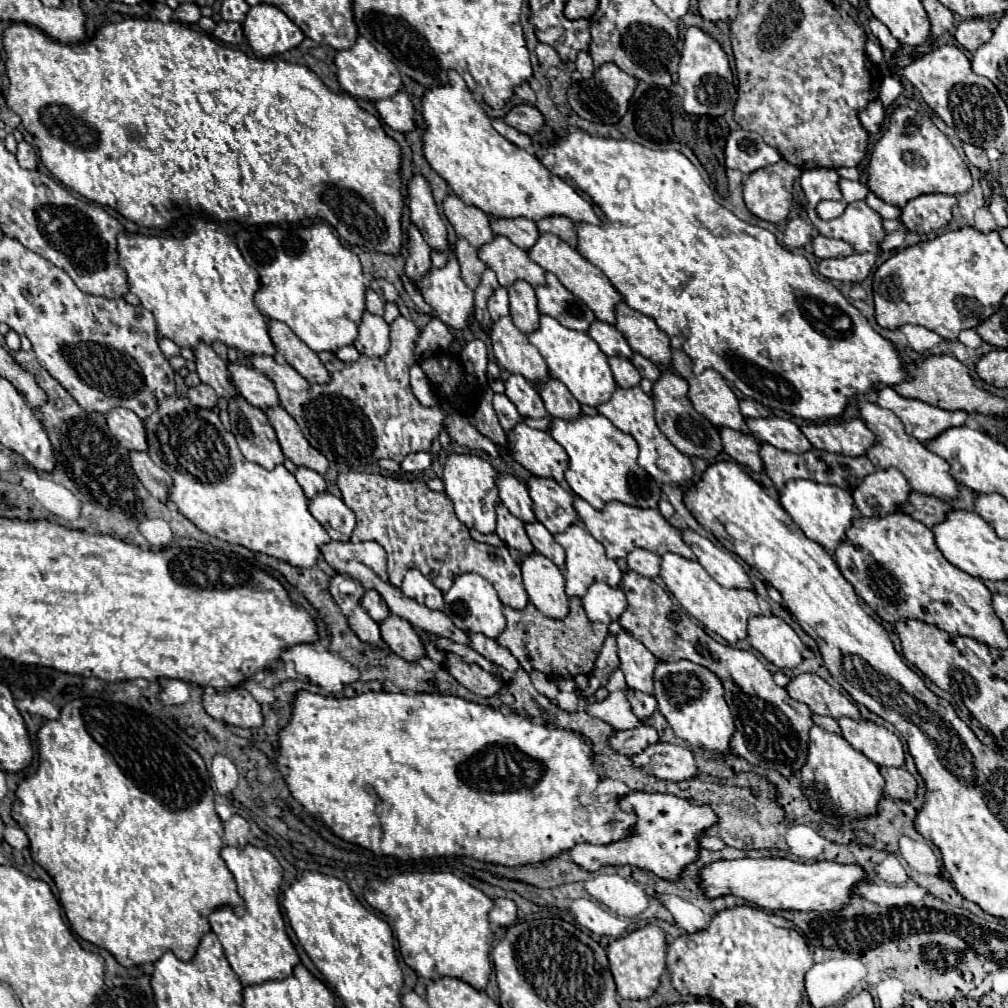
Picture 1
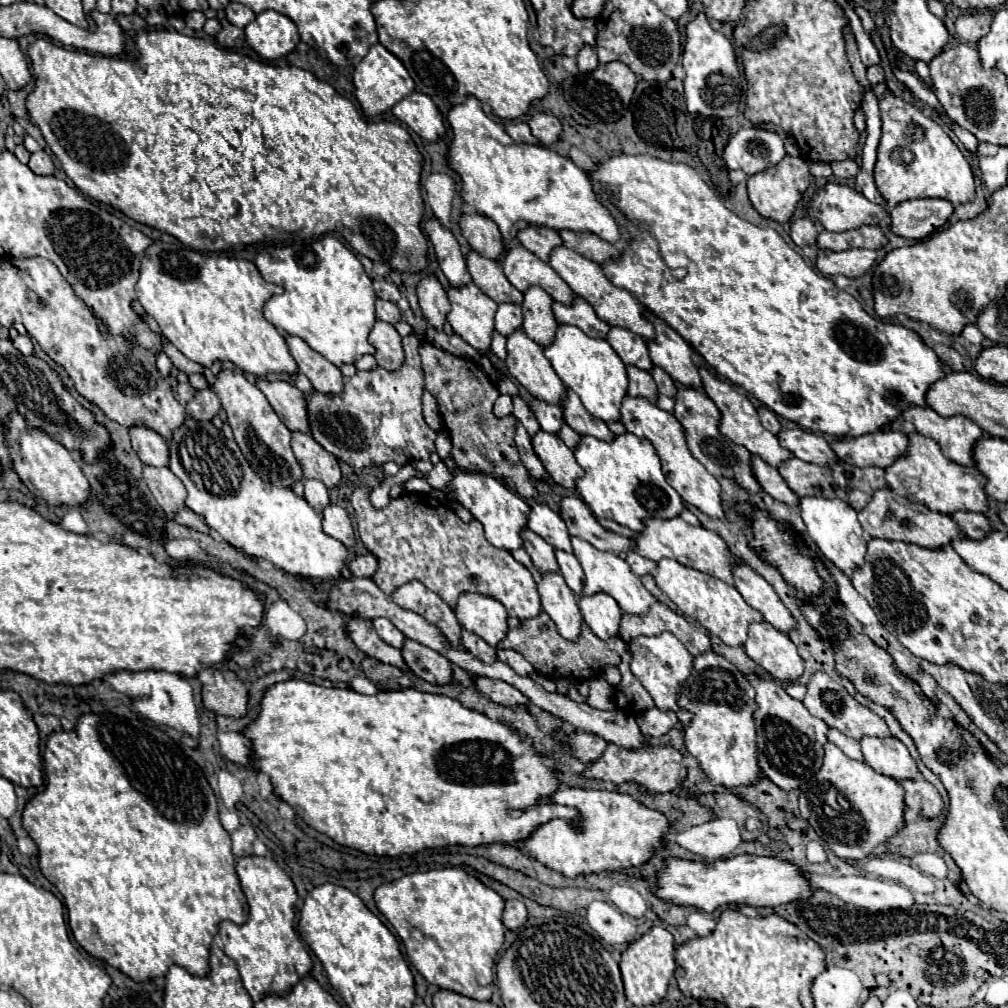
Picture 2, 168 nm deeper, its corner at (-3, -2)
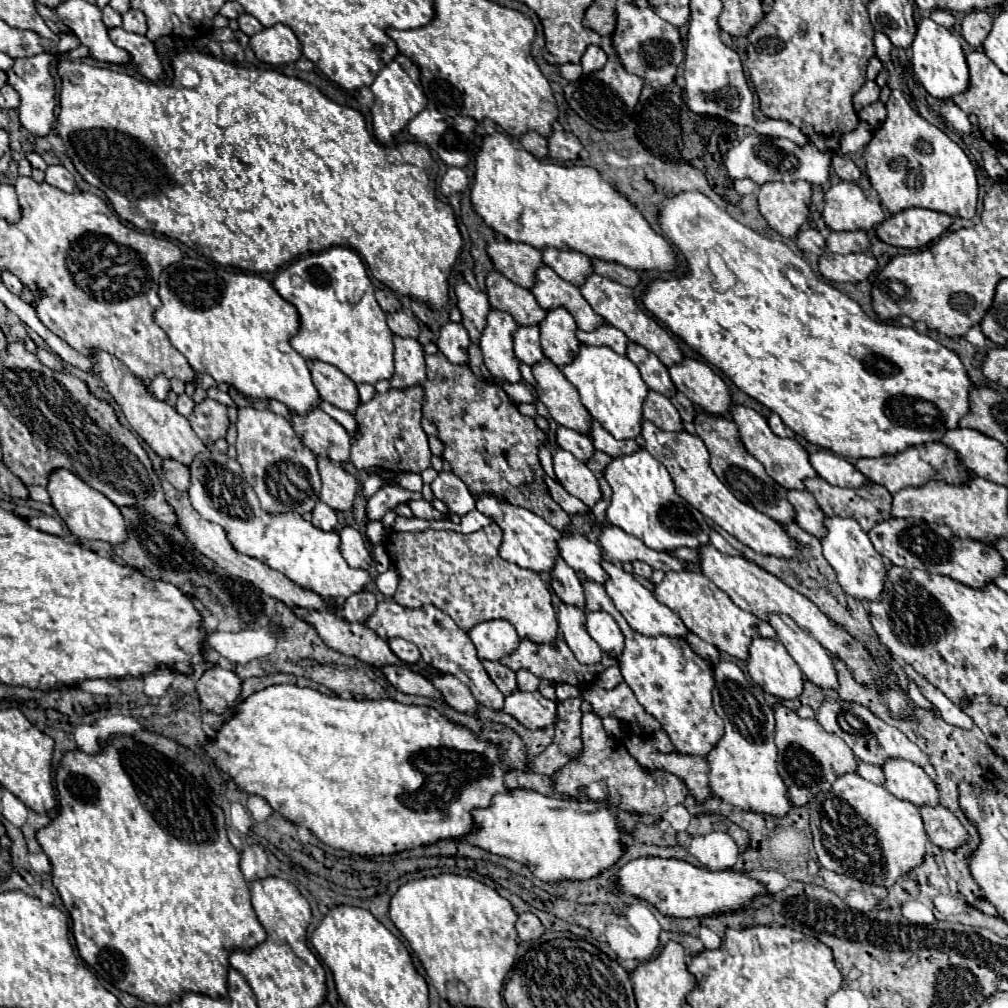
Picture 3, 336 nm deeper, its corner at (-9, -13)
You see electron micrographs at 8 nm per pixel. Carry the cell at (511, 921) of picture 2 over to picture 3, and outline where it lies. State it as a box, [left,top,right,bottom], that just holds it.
[516,913,542,941]

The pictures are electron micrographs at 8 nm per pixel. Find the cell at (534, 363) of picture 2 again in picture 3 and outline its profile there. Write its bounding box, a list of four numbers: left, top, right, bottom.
[532,361,590,433]

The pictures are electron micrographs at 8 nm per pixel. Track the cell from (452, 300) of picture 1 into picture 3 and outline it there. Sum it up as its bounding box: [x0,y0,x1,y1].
[480,309,522,383]

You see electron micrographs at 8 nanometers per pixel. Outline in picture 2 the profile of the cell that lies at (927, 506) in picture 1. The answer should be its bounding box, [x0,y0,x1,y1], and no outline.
[952,512,992,540]

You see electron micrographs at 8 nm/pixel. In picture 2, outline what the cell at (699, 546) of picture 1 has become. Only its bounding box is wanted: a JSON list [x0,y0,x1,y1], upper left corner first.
[734,564,796,634]

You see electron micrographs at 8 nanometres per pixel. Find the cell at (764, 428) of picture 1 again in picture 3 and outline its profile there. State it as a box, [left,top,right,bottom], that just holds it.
[810,449,868,487]

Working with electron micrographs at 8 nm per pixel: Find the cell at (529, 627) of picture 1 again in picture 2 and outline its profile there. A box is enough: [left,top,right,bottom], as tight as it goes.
[498,612,628,680]

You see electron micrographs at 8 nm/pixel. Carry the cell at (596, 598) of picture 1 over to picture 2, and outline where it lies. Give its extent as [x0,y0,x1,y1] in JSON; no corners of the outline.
[578,592,622,640]

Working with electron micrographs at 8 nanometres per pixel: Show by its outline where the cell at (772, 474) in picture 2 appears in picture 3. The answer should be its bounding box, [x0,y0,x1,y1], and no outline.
[786,489,826,539]

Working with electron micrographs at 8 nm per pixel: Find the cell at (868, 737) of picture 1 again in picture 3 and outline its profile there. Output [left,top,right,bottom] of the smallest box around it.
[882,759,938,807]

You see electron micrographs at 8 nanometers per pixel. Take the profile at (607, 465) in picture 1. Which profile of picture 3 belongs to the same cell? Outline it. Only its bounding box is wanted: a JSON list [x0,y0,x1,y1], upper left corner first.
[604,449,708,551]

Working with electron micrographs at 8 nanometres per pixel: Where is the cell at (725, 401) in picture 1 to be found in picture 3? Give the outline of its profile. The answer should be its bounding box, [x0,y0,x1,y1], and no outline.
[730,405,816,489]

